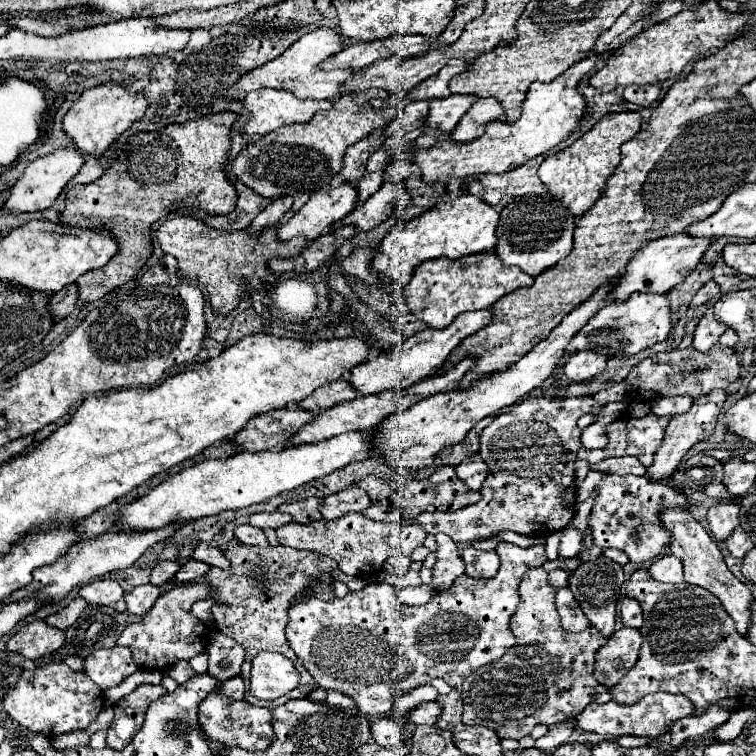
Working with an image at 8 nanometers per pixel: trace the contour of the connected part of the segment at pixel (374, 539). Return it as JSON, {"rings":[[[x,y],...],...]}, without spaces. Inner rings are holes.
{"rings":[[[348,513],[336,521],[318,519],[314,523],[288,523],[276,529],[280,545],[304,551],[316,551],[334,559],[346,575],[366,577],[370,571],[378,571],[388,557],[410,555],[426,539],[426,531],[416,521],[398,521],[398,523],[378,523],[362,513]]]}

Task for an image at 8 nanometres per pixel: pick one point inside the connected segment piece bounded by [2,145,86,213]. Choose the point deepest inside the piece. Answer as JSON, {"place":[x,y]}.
{"place":[44,179]}

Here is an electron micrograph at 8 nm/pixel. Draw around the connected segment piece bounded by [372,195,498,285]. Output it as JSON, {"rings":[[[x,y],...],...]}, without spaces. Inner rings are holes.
{"rings":[[[462,195],[454,201],[440,201],[418,217],[398,222],[382,239],[380,249],[372,259],[372,267],[378,273],[384,273],[386,277],[398,281],[400,285],[406,285],[410,281],[410,273],[428,259],[460,259],[470,253],[492,251],[496,245],[496,225],[498,211],[476,195]]]}

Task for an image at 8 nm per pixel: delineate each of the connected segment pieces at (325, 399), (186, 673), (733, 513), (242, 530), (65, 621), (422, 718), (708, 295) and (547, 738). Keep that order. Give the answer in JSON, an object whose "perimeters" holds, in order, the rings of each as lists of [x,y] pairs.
{"perimeters":[[[[338,379],[334,383],[328,383],[328,385],[322,385],[318,387],[312,395],[308,395],[306,399],[302,399],[298,403],[300,409],[306,409],[306,411],[314,411],[314,413],[320,413],[324,409],[330,409],[334,407],[336,403],[342,403],[342,401],[350,401],[350,399],[356,399],[358,397],[358,391],[352,389],[352,385],[344,379]]],[[[178,661],[174,667],[168,669],[166,675],[170,675],[170,677],[172,677],[174,681],[178,681],[178,683],[186,683],[186,681],[192,679],[196,673],[192,671],[192,667],[190,667],[186,661]]],[[[718,503],[714,507],[708,509],[706,513],[706,521],[710,525],[712,537],[716,541],[726,541],[726,537],[732,533],[734,527],[738,527],[738,503]]],[[[240,525],[236,529],[236,539],[244,545],[258,545],[258,547],[268,547],[268,539],[262,529],[256,529],[252,525]]],[[[76,597],[68,607],[64,607],[60,613],[54,613],[50,617],[46,617],[46,623],[56,627],[56,629],[62,629],[66,631],[70,625],[74,625],[74,621],[78,619],[78,615],[82,613],[82,609],[86,607],[86,601],[82,597]]],[[[436,701],[434,703],[424,703],[418,709],[408,713],[410,721],[416,723],[416,725],[434,725],[440,715],[442,715],[442,707]]],[[[708,281],[694,297],[692,297],[692,307],[698,307],[698,305],[704,305],[704,303],[708,303],[710,299],[714,299],[716,295],[720,293],[720,287],[716,285],[716,281]]],[[[564,721],[562,725],[554,725],[554,727],[550,727],[550,731],[544,737],[536,739],[536,747],[540,751],[550,751],[554,747],[560,747],[560,745],[564,745],[568,741],[572,731],[574,731],[574,723],[572,721]]]]}

